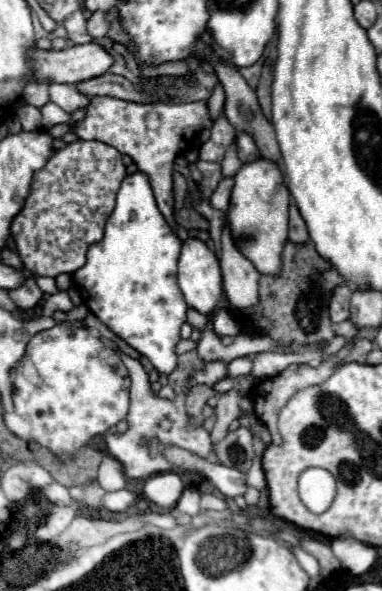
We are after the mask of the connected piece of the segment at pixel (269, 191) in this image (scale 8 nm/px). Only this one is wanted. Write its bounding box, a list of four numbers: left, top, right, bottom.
[227,158,289,274]

